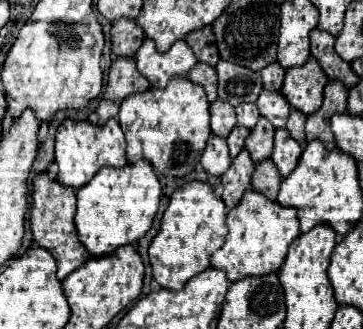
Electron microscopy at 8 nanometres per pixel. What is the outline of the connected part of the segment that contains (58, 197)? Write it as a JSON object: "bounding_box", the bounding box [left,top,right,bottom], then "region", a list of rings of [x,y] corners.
{"bounding_box":[30,171,90,279],"region":[[[46,171],[38,173],[32,183],[32,207],[30,207],[30,227],[34,233],[34,241],[40,247],[46,247],[54,253],[58,263],[58,279],[64,279],[68,273],[78,269],[90,253],[80,245],[74,229],[74,213],[76,213],[76,191],[60,185],[56,179],[50,179]]]}

